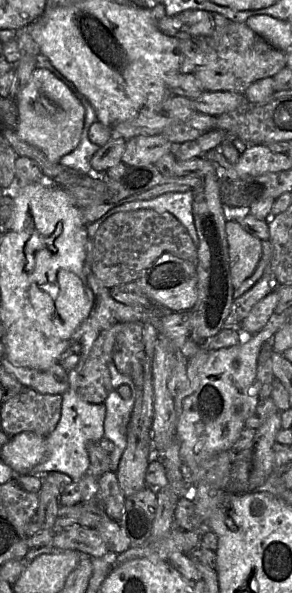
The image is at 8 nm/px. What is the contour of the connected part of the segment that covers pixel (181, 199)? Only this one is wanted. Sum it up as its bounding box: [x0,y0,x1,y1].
[87,192,198,245]

